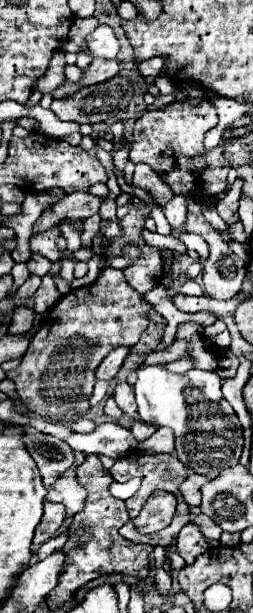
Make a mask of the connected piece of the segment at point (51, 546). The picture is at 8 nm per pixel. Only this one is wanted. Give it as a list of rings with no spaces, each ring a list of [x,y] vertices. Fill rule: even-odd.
[[[64,533],[57,537],[51,538],[46,543],[42,544],[37,551],[39,560],[43,560],[46,557],[48,557],[50,554],[52,554],[54,551],[61,549],[66,543],[67,539],[68,539],[68,534]]]

